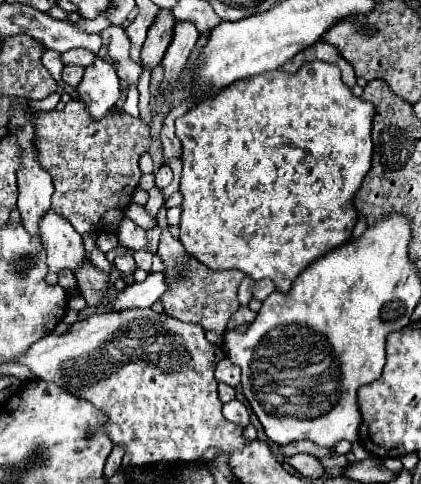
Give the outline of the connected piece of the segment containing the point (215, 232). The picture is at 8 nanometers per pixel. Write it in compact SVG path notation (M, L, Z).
M320 60L304 62L294 74L282 70L270 70L246 80L236 80L218 94L196 102L194 108L190 108L184 116L176 118L176 136L180 138L184 148L182 152L184 170L180 178L180 192L184 198L182 220L180 220L180 242L184 244L188 254L196 256L202 264L210 266L212 270L238 268L244 274L252 276L254 280L270 278L274 280L280 292L288 292L304 268L308 268L314 260L318 260L326 252L350 242L352 238L352 230L358 220L358 212L352 200L372 164L372 138L370 138L372 118L374 118L374 104L352 94L352 90L340 80L338 66Z

